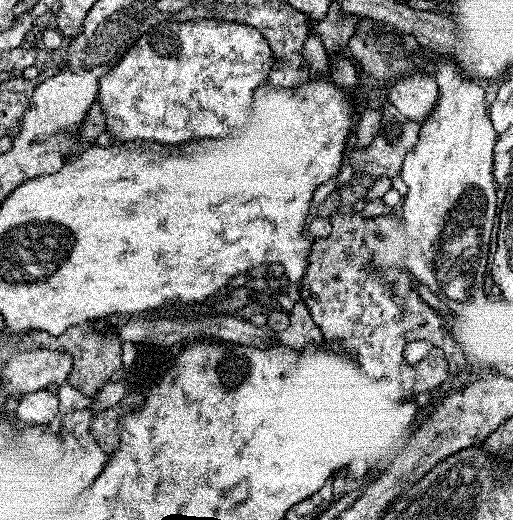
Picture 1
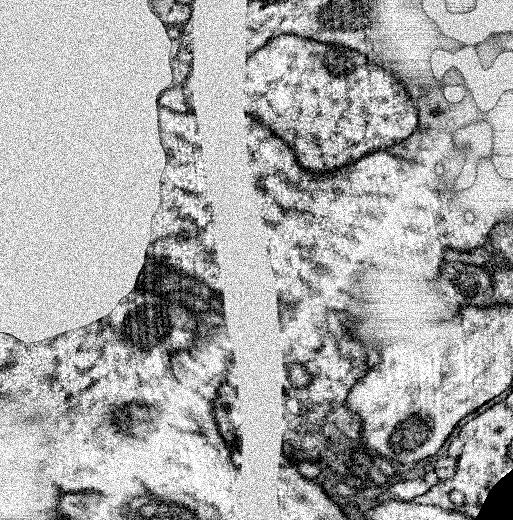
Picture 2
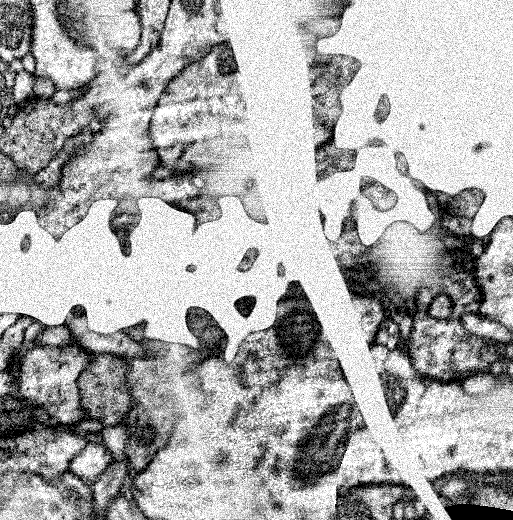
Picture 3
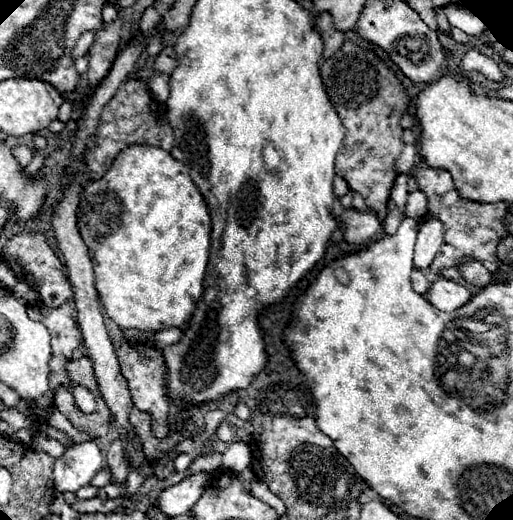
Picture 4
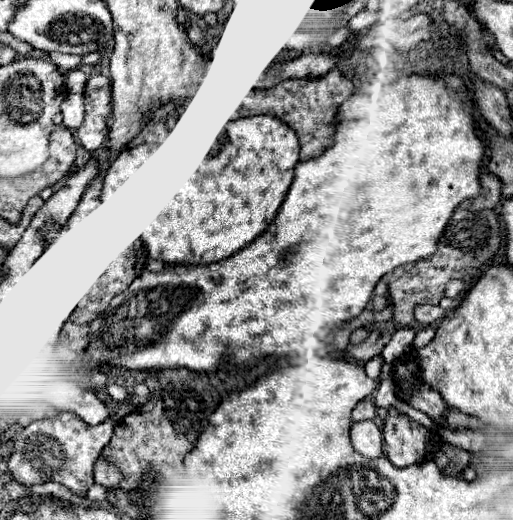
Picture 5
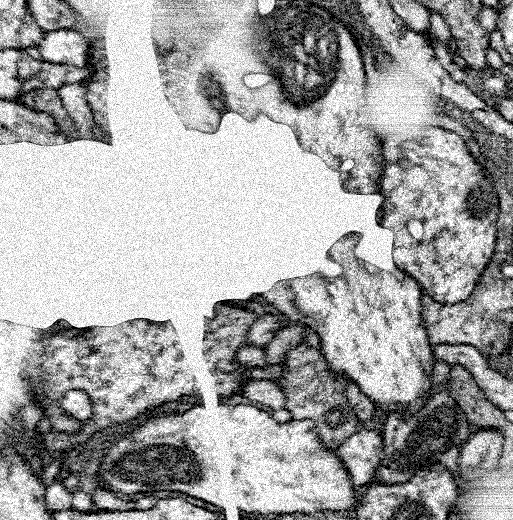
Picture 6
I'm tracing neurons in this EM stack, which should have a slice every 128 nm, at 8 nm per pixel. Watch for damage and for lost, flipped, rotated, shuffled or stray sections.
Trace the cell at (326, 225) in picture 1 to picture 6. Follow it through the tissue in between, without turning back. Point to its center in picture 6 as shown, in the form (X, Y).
(264, 328)

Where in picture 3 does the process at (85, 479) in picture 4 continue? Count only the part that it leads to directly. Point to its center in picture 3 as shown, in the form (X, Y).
(20, 193)

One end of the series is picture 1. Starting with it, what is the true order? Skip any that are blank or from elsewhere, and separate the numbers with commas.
1, 6, 2, 3, 5, 4

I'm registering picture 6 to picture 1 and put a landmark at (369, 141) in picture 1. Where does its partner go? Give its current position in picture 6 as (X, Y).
(350, 389)

